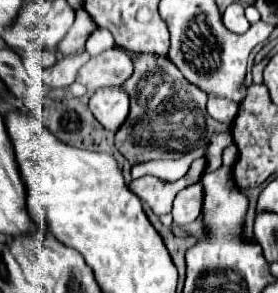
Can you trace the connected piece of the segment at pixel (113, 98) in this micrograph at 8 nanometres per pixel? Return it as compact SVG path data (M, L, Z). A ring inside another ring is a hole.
M123 87L97 89L89 97L89 109L103 127L107 127L109 131L117 131L129 113L129 95Z

